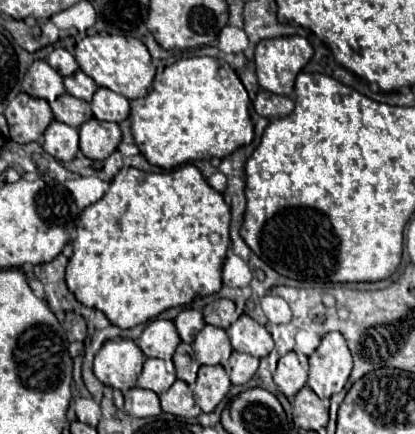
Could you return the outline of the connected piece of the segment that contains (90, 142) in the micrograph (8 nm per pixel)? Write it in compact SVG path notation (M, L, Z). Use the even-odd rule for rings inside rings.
M90 118L80 128L80 150L90 160L106 160L120 144L122 134L118 124Z

